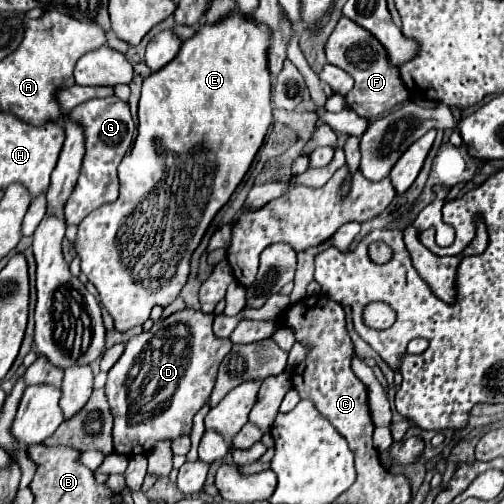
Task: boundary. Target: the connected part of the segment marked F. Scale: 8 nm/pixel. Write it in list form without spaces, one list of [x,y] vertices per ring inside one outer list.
[[[341,17],[333,33],[329,35],[325,43],[325,55],[327,63],[345,69],[355,79],[355,87],[347,93],[347,105],[365,119],[375,119],[377,115],[393,109],[395,105],[409,99],[409,91],[403,85],[403,79],[399,77],[397,69],[389,65],[387,51],[371,33],[367,33],[363,27],[353,23],[347,17]]]

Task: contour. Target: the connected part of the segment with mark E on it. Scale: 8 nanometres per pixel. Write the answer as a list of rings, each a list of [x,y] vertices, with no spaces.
[[[233,13],[215,25],[197,27],[195,37],[183,41],[179,55],[171,63],[167,63],[163,69],[151,73],[147,77],[147,81],[143,81],[143,91],[141,91],[141,99],[138,103],[135,147],[123,157],[123,161],[119,165],[119,181],[121,181],[119,201],[107,203],[103,207],[95,209],[95,213],[89,213],[89,217],[85,221],[81,221],[79,233],[77,233],[77,255],[81,257],[81,273],[85,273],[87,279],[97,287],[101,305],[111,313],[117,331],[127,331],[131,327],[143,325],[149,319],[149,313],[155,305],[167,307],[169,303],[173,303],[177,299],[183,285],[187,283],[187,277],[191,271],[191,267],[189,267],[191,257],[193,257],[195,249],[199,247],[205,231],[209,229],[209,225],[211,225],[213,217],[219,213],[219,209],[231,199],[231,195],[235,193],[235,189],[239,187],[243,177],[247,175],[259,147],[263,145],[267,129],[271,125],[271,111],[273,111],[273,107],[271,107],[271,73],[267,69],[269,41],[271,41],[271,31],[265,25],[257,25],[253,19],[245,19],[243,15]]]

